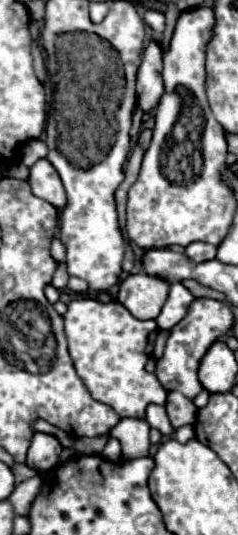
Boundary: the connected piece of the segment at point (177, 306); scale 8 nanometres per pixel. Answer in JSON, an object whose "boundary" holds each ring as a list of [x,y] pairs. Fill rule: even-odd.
{"boundary":[[[172,282],[168,298],[162,306],[162,312],[156,318],[158,328],[160,330],[170,330],[174,324],[178,324],[184,318],[192,300],[194,300],[194,296],[188,292],[188,288],[184,288],[180,282]]]}

